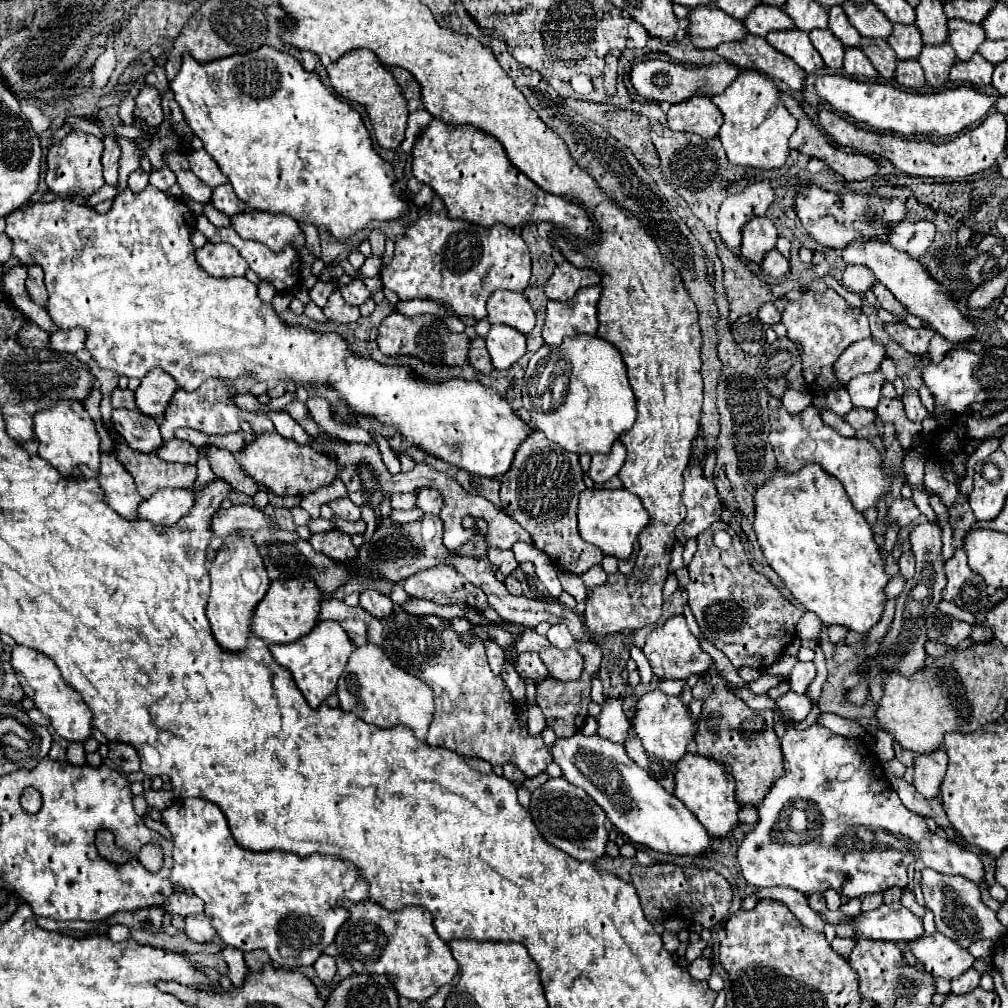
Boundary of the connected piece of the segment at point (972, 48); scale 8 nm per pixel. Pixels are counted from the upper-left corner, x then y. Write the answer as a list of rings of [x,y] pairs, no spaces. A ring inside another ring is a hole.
[[[948,20],[948,44],[956,50],[958,60],[970,60],[984,38],[986,36],[980,26],[972,26],[972,22]]]

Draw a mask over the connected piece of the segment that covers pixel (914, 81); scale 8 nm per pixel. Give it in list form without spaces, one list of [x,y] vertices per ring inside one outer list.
[[[898,60],[896,62],[896,74],[894,74],[894,80],[900,84],[900,86],[906,86],[906,88],[922,88],[926,84],[924,80],[924,72],[920,68],[920,64],[916,60]]]

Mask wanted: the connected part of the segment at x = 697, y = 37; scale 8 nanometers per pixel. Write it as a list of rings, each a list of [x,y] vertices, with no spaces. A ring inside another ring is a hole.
[[[708,4],[696,6],[688,12],[688,36],[698,50],[710,50],[722,42],[744,38],[746,28],[740,20],[730,18],[714,4]]]

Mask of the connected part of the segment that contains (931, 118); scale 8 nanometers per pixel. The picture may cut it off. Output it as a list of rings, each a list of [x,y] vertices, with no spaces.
[[[826,74],[816,78],[818,96],[834,110],[848,114],[856,122],[864,122],[880,132],[896,132],[902,136],[930,136],[946,138],[980,122],[994,106],[996,96],[982,94],[970,86],[944,88],[936,94],[918,94],[900,90],[886,82],[858,82],[840,74]]]

